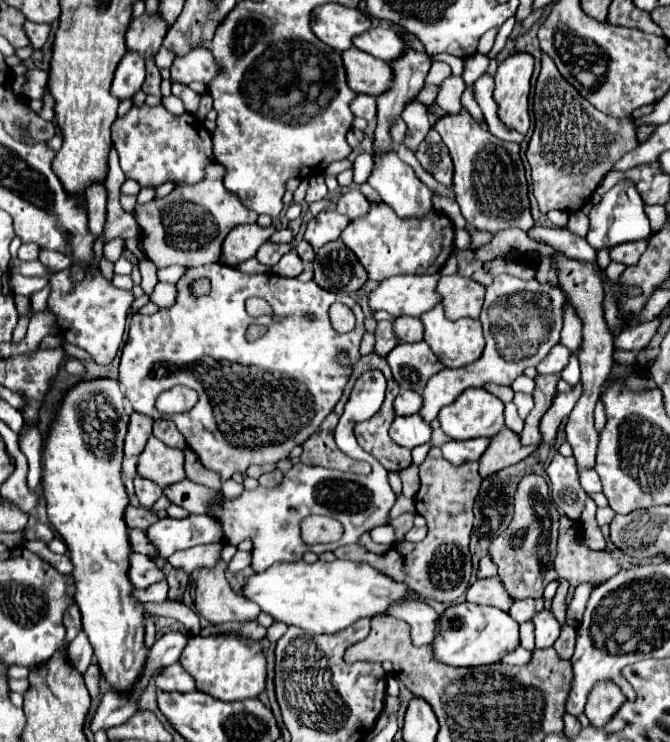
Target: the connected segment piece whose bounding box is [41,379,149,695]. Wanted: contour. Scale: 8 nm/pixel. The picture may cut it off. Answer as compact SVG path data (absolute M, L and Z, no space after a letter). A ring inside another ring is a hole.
M111 379L83 381L73 387L63 399L57 419L51 425L49 439L43 451L43 491L47 499L47 515L55 531L61 535L69 549L73 563L75 581L75 603L83 617L83 631L87 633L101 675L109 681L111 689L129 695L145 671L147 653L145 647L145 625L143 625L143 603L133 597L133 583L129 579L129 557L133 555L129 543L129 527L125 523L125 509L129 505L129 495L121 479L121 459L123 459L123 439L127 433L129 415L123 409L121 385Z

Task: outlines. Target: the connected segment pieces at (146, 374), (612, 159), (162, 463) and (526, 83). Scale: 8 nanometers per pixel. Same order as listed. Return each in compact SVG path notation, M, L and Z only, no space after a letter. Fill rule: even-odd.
M213 263L205 267L193 267L177 283L177 305L159 309L155 315L135 313L131 317L127 343L123 345L119 383L125 387L125 397L133 409L153 419L171 419L183 433L187 445L199 455L205 469L221 473L221 479L229 479L233 473L245 473L255 463L277 463L289 457L289 451L307 441L333 411L343 389L349 381L351 367L359 361L359 343L365 333L363 311L347 295L335 295L313 281L301 283L299 279L277 277L275 273L247 275L235 267ZM199 279L209 279L211 291L195 297L191 287ZM249 297L261 297L271 307L271 315L253 319L245 311ZM333 303L345 303L357 317L357 325L351 333L337 333L329 323L329 307ZM345 355L349 365L343 365L339 357ZM175 385L187 385L199 393L197 405L183 415L163 415L155 409L155 399Z
M545 53L533 95L533 115L535 131L527 147L527 161L531 165L533 195L541 213L549 213L551 209L565 213L579 211L613 165L639 145L633 117L615 119L595 109L561 77L555 63Z
M149 437L143 453L139 455L137 473L161 489L185 479L185 457L183 451L167 447L157 437Z
M513 53L499 63L495 73L495 101L499 105L499 117L507 127L517 129L519 133L527 133L529 129L529 89L533 75L533 57L529 53Z

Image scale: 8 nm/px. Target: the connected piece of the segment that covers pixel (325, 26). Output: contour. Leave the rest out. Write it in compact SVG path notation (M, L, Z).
M325 3L315 15L313 33L329 47L337 51L349 49L351 37L371 27L371 19L359 9L345 7L341 3Z

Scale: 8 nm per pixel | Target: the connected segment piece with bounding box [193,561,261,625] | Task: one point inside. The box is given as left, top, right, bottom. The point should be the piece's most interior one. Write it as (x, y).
(215, 601)

